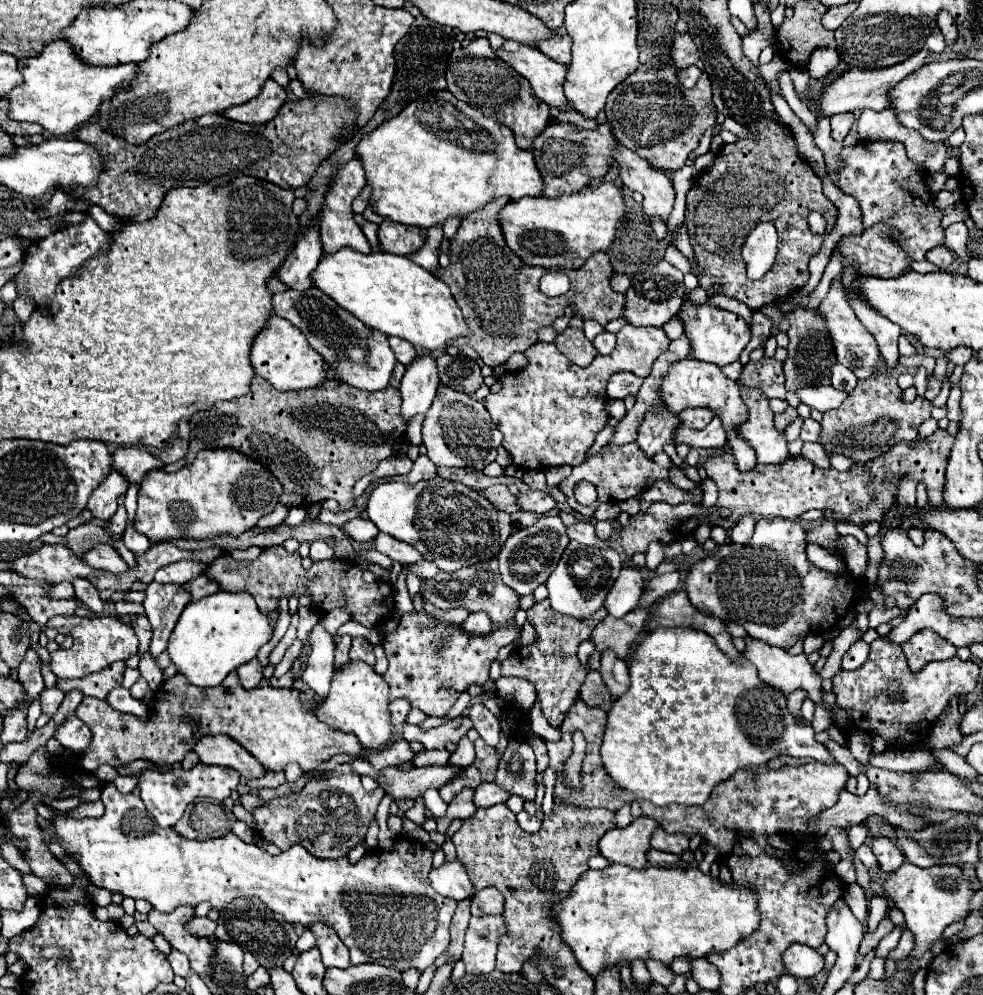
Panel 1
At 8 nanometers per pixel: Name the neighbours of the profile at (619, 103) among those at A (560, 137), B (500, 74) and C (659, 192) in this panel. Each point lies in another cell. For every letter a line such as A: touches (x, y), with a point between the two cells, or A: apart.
A: touches (612, 132)
B: apart
C: touches (642, 157)

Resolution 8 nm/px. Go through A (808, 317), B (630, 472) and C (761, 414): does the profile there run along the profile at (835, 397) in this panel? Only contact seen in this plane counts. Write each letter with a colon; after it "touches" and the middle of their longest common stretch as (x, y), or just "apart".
A: touches (811, 385)
B: apart
C: apart

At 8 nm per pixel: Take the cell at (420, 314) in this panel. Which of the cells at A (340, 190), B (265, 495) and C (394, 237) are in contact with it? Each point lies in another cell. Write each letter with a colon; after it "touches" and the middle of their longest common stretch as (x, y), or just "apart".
A: touches (350, 247)
B: apart
C: touches (392, 253)

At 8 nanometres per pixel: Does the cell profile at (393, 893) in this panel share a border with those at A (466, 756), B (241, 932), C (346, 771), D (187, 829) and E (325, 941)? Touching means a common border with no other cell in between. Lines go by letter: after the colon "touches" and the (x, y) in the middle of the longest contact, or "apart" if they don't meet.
A: apart
B: touches (262, 903)
C: touches (312, 854)
D: touches (198, 839)
E: touches (337, 934)

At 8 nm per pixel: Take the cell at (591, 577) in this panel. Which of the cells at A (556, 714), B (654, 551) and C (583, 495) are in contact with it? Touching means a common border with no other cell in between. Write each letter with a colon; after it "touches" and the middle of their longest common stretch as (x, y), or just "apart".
A: touches (571, 615)
B: apart
C: apart

